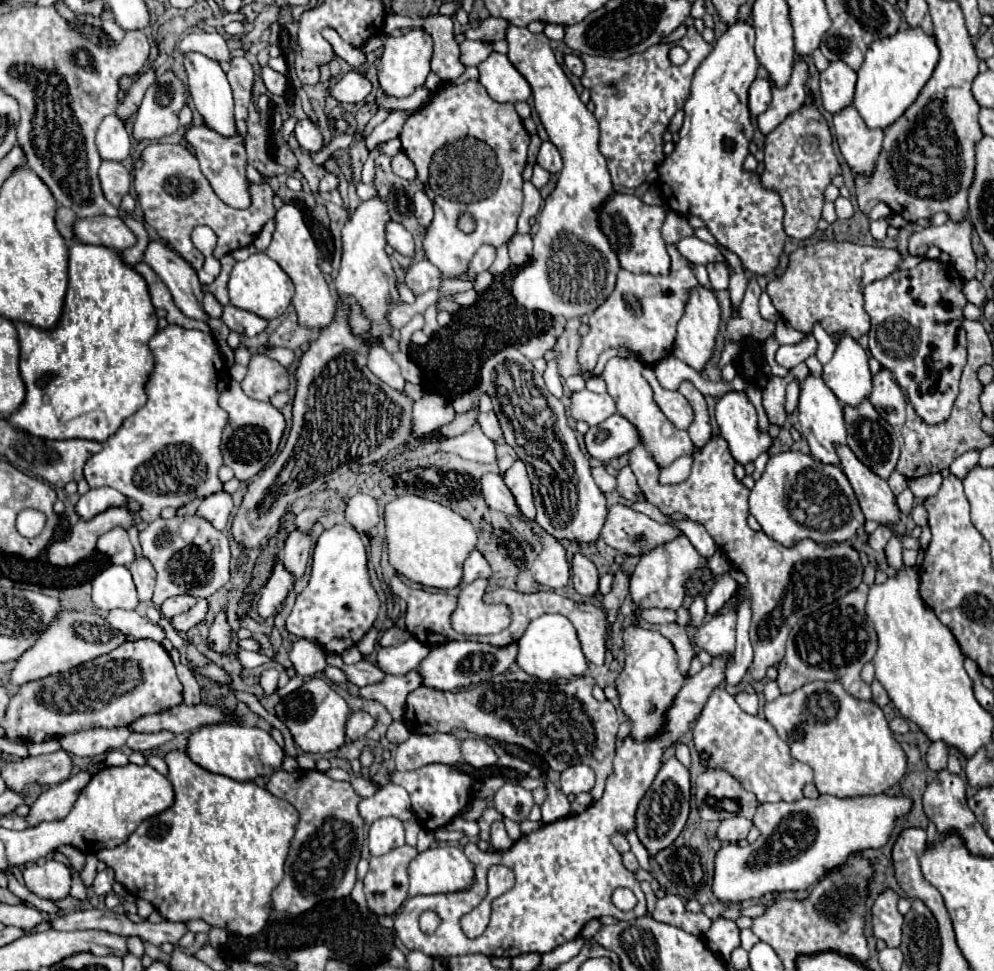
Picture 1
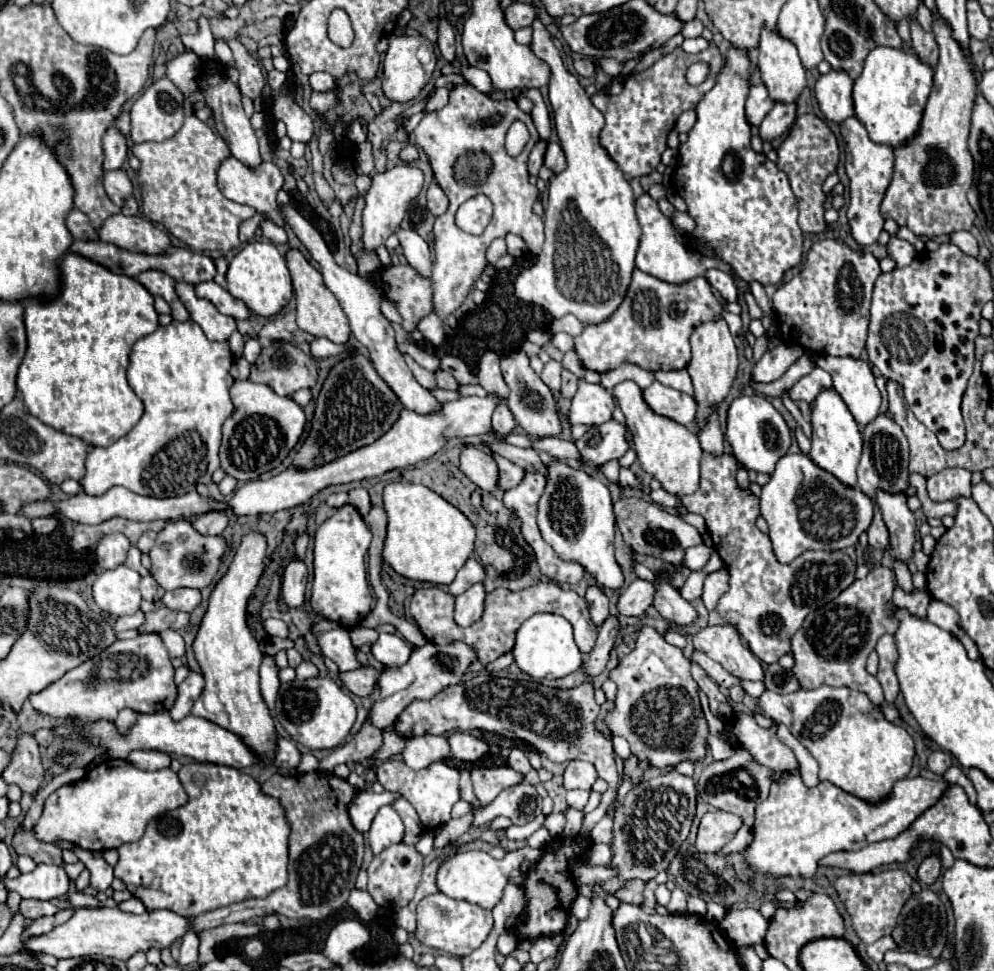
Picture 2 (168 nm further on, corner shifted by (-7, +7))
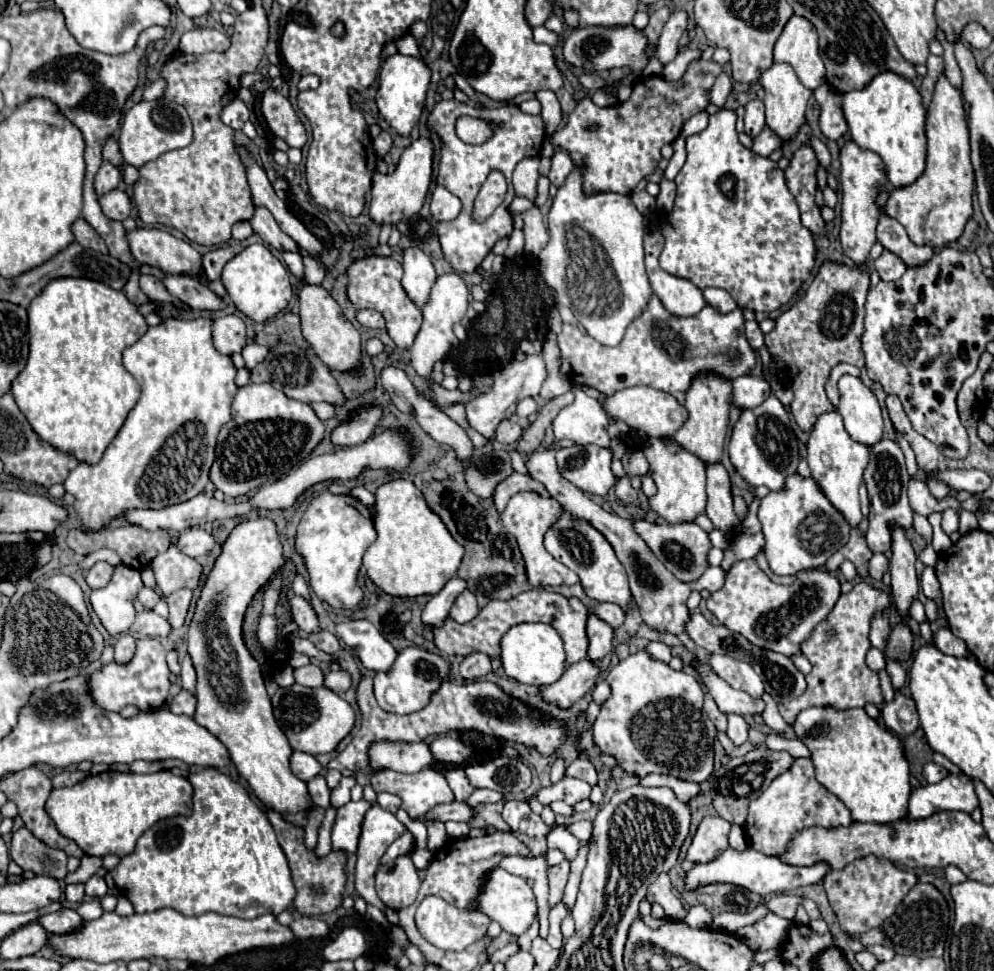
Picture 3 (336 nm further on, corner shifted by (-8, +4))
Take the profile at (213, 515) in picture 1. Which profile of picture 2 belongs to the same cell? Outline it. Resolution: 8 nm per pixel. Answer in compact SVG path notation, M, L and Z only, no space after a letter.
M208 511L208 513L196 515L192 523L204 535L218 535L228 527L230 519L228 519L228 511Z

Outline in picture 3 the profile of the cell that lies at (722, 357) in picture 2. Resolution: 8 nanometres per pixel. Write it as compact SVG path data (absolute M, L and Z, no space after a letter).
M701 374L693 380L687 398L685 398L685 408L689 412L689 418L685 424L671 436L671 440L695 454L705 466L709 464L719 464L721 454L723 454L723 442L727 434L727 424L729 424L729 404L731 404L731 382L717 376L717 374Z

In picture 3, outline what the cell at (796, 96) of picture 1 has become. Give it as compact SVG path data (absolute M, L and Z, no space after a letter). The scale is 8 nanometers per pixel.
M763 130L757 138L753 138L753 146L751 146L751 150L755 152L755 154L759 154L759 156L769 156L775 148L779 148L781 144L779 144L779 138L771 132L771 130Z

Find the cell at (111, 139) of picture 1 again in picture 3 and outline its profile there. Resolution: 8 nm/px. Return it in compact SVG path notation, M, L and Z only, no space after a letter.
M103 162L103 164L101 164L101 168L99 168L99 172L95 174L93 188L95 188L97 196L101 198L101 196L103 196L103 194L107 194L109 190L117 188L119 180L121 180L121 172L119 172L119 168L115 168L115 166L113 166L113 164L109 164L109 162Z

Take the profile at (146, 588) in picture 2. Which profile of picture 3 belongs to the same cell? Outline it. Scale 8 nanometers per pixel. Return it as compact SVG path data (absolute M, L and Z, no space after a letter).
M141 588L141 592L137 594L139 602L147 608L147 610L153 610L155 604L159 602L159 594L155 590L149 590L149 588Z

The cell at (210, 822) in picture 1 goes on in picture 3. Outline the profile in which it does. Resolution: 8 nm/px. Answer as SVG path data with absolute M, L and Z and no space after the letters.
M205 768L189 776L195 788L193 814L189 818L175 816L153 824L139 840L133 854L121 858L111 876L123 896L135 906L137 914L153 912L159 908L173 908L185 916L201 916L205 912L217 912L223 916L257 918L261 914L285 912L293 898L295 886L287 866L287 858L275 838L273 826L259 806L251 800L249 792L233 782L229 776L215 768Z

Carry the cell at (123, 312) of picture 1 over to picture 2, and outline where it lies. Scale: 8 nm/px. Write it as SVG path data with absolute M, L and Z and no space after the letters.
M66 255L60 271L62 289L58 297L46 305L42 305L40 299L26 301L24 324L27 350L18 369L16 385L30 415L58 431L80 437L94 447L108 447L124 437L144 413L142 399L128 385L126 369L130 365L130 351L134 343L158 329L154 297L136 279L116 275L92 259L82 259L82 255Z

